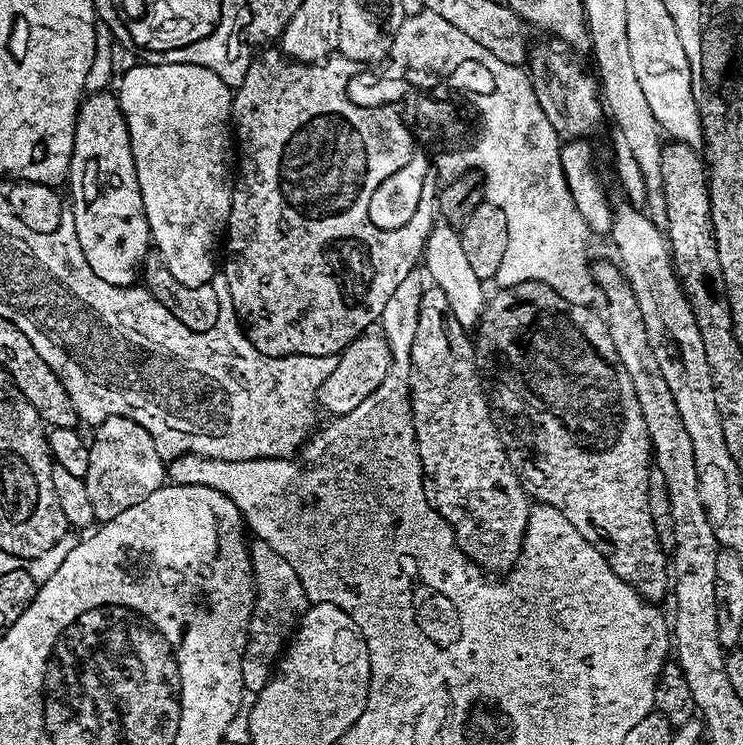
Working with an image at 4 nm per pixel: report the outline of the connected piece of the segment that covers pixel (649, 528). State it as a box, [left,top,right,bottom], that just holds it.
[474,282,670,602]

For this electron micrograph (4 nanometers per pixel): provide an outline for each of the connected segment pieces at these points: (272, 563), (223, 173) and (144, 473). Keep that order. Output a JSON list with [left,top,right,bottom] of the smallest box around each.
[[242,539,310,694],[118,62,234,286],[84,416,166,522]]

